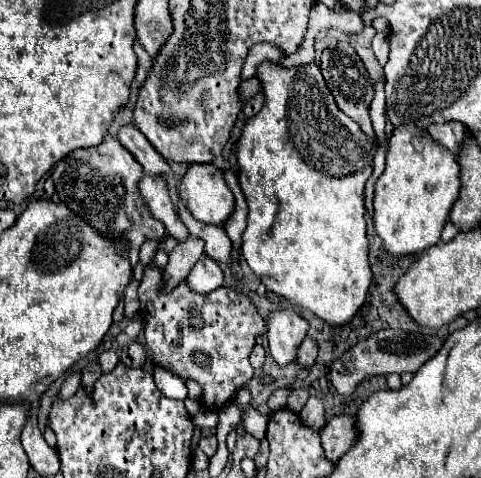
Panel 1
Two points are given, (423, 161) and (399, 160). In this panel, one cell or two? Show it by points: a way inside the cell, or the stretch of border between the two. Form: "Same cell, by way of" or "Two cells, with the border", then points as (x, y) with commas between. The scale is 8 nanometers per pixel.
Same cell, by way of (411, 157)

